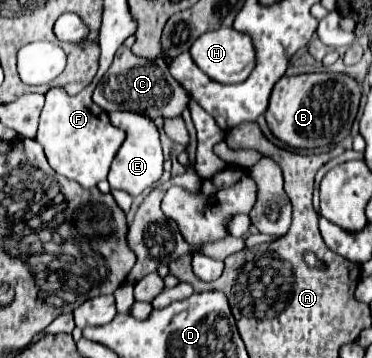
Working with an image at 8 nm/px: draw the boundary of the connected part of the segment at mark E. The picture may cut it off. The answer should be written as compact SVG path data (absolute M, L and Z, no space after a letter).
M121 110L109 114L109 120L113 122L113 126L121 128L127 134L123 146L113 158L113 164L109 170L109 184L111 188L125 190L131 196L139 196L143 190L151 188L163 174L163 152L159 142L159 128L151 118L145 118L145 114L133 114L133 112L121 112Z

